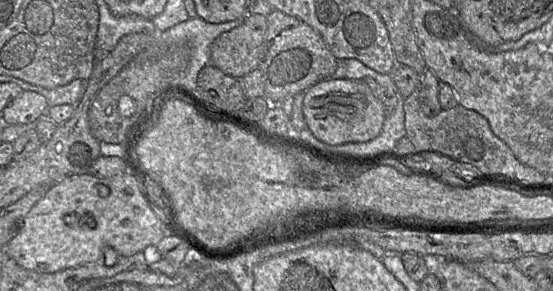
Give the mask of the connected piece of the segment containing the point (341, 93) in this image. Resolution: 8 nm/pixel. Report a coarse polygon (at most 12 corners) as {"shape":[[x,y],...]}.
{"shape":[[365,81],[305,91],[307,129],[330,145],[373,139],[386,117]]}

